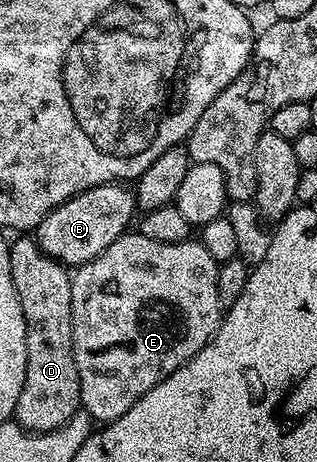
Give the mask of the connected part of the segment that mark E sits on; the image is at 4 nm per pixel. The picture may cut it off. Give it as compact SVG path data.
M140 233L120 235L99 257L76 268L71 275L73 356L79 373L81 407L98 424L114 423L139 397L195 357L219 329L223 308L217 288L219 264L193 237L182 243L151 241Z

